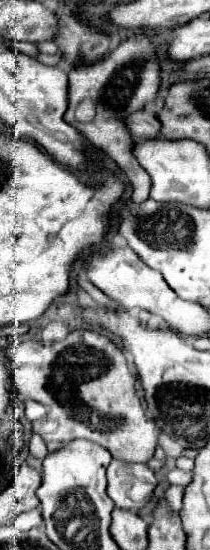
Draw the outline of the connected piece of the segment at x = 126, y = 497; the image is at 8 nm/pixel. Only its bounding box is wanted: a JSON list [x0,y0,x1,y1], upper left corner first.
[107,459,157,511]

